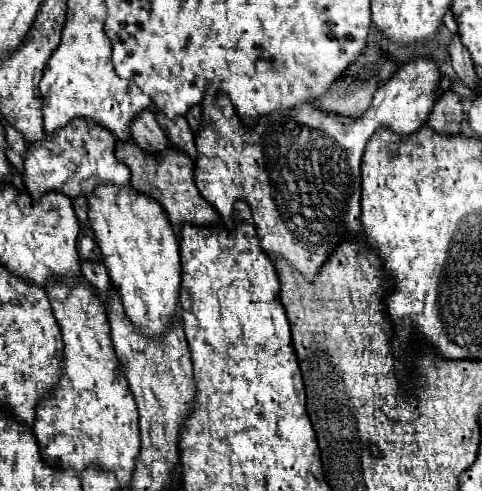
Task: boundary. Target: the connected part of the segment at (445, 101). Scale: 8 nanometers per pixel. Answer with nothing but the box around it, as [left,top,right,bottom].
[427,90,463,136]

